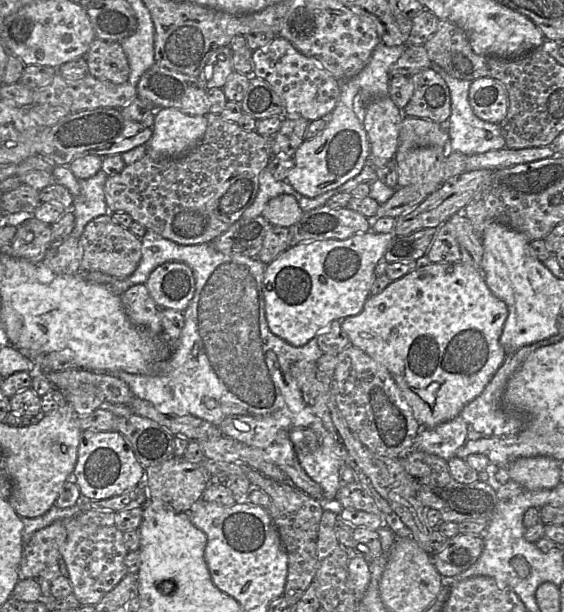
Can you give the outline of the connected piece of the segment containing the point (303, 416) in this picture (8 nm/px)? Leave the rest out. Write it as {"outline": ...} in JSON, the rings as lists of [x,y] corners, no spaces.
{"outline":[[[147,229],[142,241],[142,258],[133,274],[126,278],[116,278],[99,271],[84,272],[82,277],[107,287],[118,296],[138,284],[145,284],[150,274],[160,265],[168,262],[182,262],[189,266],[195,278],[195,294],[183,312],[184,327],[180,338],[173,343],[173,354],[155,373],[132,374],[113,373],[123,380],[140,399],[150,402],[157,411],[165,415],[194,416],[215,426],[231,415],[252,415],[271,417],[275,427],[288,431],[298,461],[306,474],[323,490],[323,498],[318,500],[324,510],[337,509],[335,496],[341,486],[342,467],[341,448],[333,435],[324,427],[321,419],[311,410],[302,397],[296,380],[290,374],[292,364],[299,361],[316,363],[323,355],[316,337],[301,347],[295,347],[274,335],[265,316],[263,278],[267,265],[257,257],[240,254],[225,254],[218,251],[212,243],[181,245],[163,238]]]}

